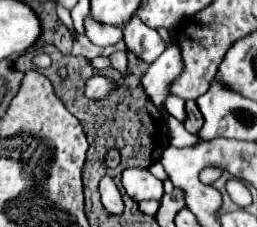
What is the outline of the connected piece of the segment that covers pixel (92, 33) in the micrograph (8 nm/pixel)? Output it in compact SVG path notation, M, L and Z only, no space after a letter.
M90 16L86 18L84 26L86 26L86 36L96 46L114 46L122 40L120 28L104 28L104 24L96 24L96 20L92 20Z

